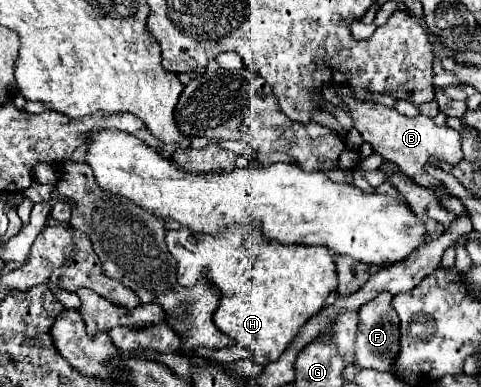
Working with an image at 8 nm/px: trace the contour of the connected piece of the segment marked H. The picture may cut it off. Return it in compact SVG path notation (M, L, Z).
M259 224L249 226L231 226L227 234L209 236L201 232L193 232L189 228L177 228L167 232L167 248L171 256L177 262L177 282L183 282L183 286L195 286L199 280L207 280L211 286L215 286L221 294L221 302L214 313L215 326L229 338L235 340L233 346L221 348L221 350L209 350L209 348L193 348L191 352L203 358L209 358L213 362L233 362L241 358L253 358L257 364L265 366L269 362L275 362L285 348L291 344L291 340L297 336L299 328L315 316L327 296L337 288L337 270L333 256L325 246L283 246L275 240L263 238Z

